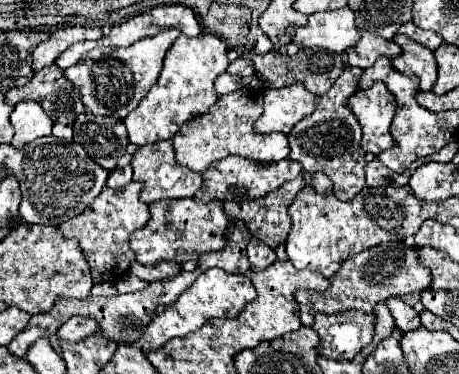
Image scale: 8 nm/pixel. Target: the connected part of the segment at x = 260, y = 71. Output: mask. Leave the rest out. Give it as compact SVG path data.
M319 47L299 49L299 53L293 57L283 55L279 51L271 51L265 55L257 53L253 57L253 65L255 65L255 75L261 79L263 87L277 87L279 89L283 85L293 85L293 83L301 81L315 95L325 95L331 89L331 85L335 83L335 79L341 75L341 71L345 69L339 53L329 53L329 51L319 49Z

